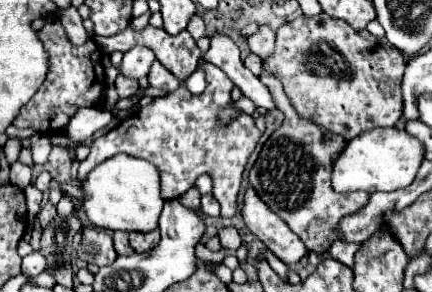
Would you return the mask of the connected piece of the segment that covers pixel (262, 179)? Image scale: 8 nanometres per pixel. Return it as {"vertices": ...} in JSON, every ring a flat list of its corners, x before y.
{"vertices":[[263,70,259,80,269,88,275,106,279,106,285,114,285,124,281,124,263,144,257,162,249,170,249,184,255,188,259,198,289,224,289,228,303,240,307,250,321,254,331,246,333,240,337,240,337,222,347,214,359,212,367,204,369,194,333,192,331,160,343,150,345,140,327,130,321,130,305,118,299,118,287,94,283,92,279,78,273,78,269,70]]}

